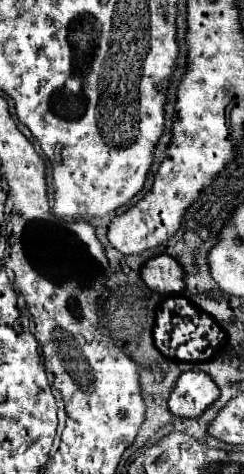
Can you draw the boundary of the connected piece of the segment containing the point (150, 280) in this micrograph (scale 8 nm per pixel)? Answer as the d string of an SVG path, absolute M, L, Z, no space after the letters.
M158 255L142 267L144 283L162 295L182 293L186 289L184 283L184 267L170 255Z

